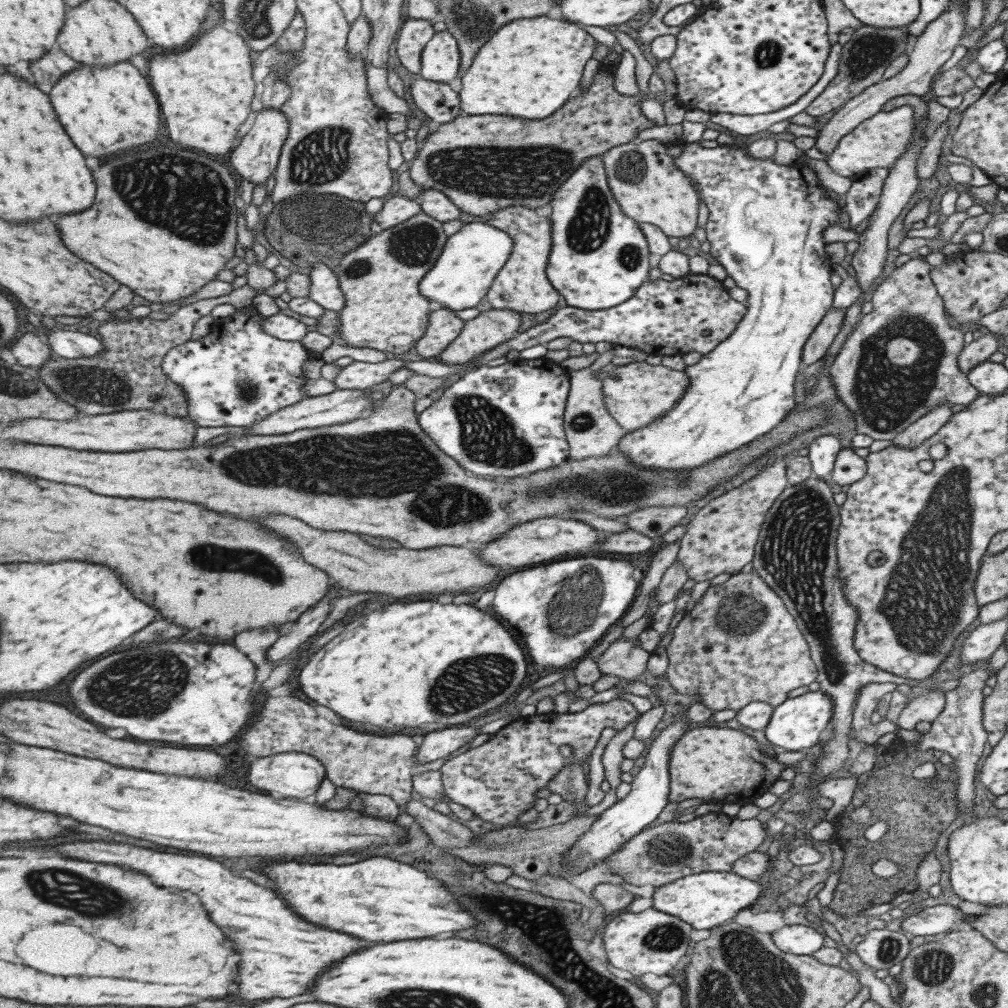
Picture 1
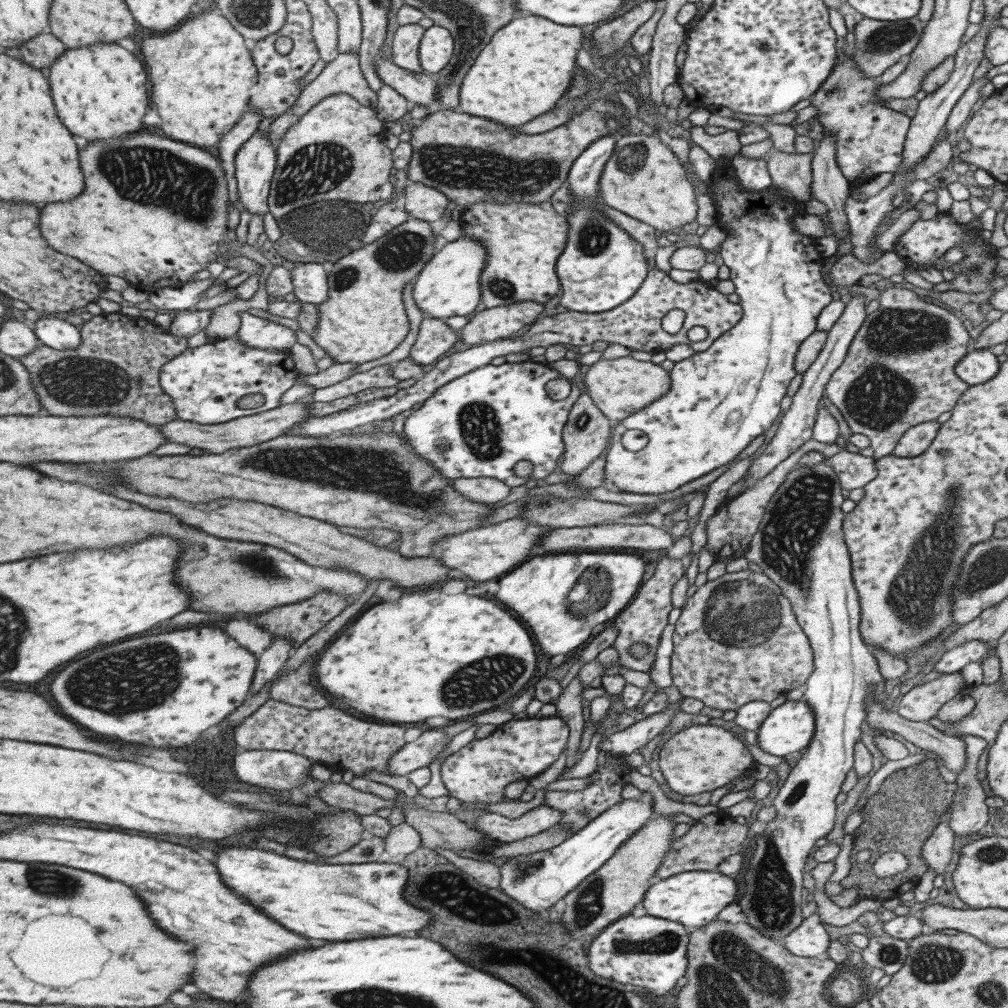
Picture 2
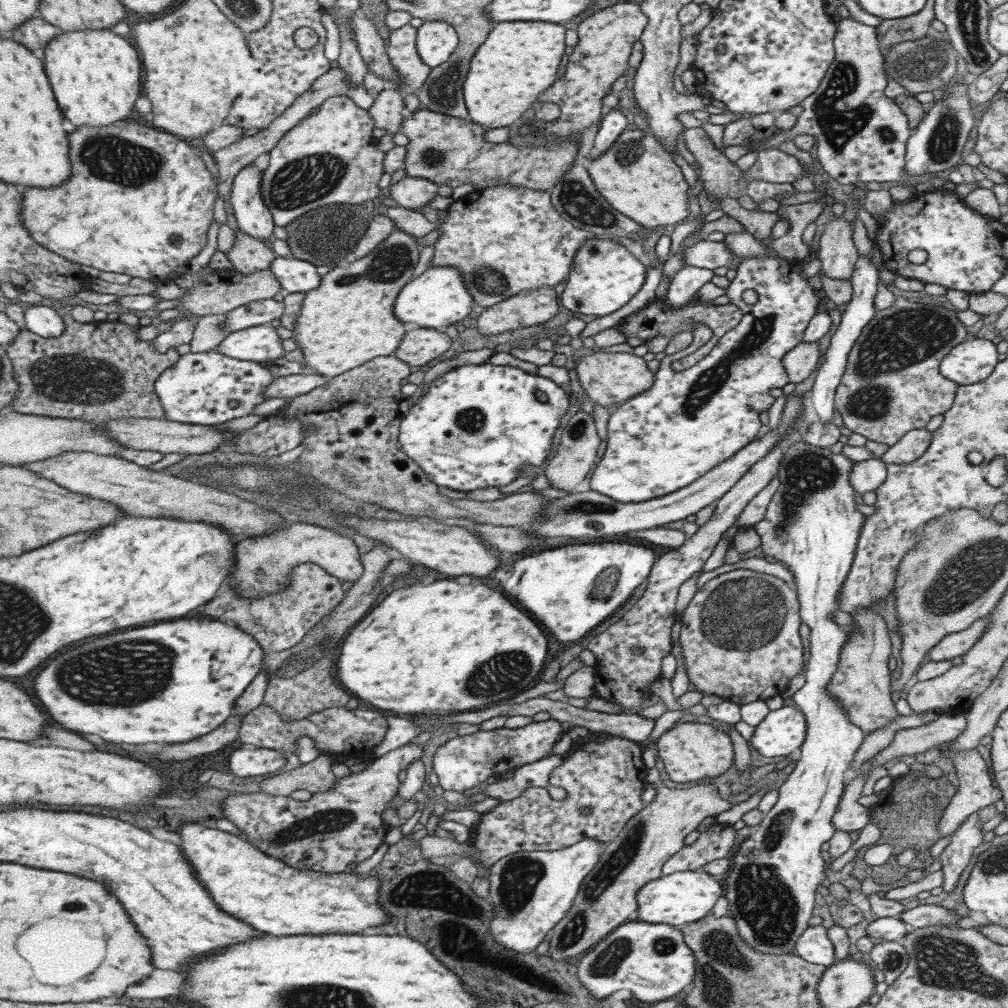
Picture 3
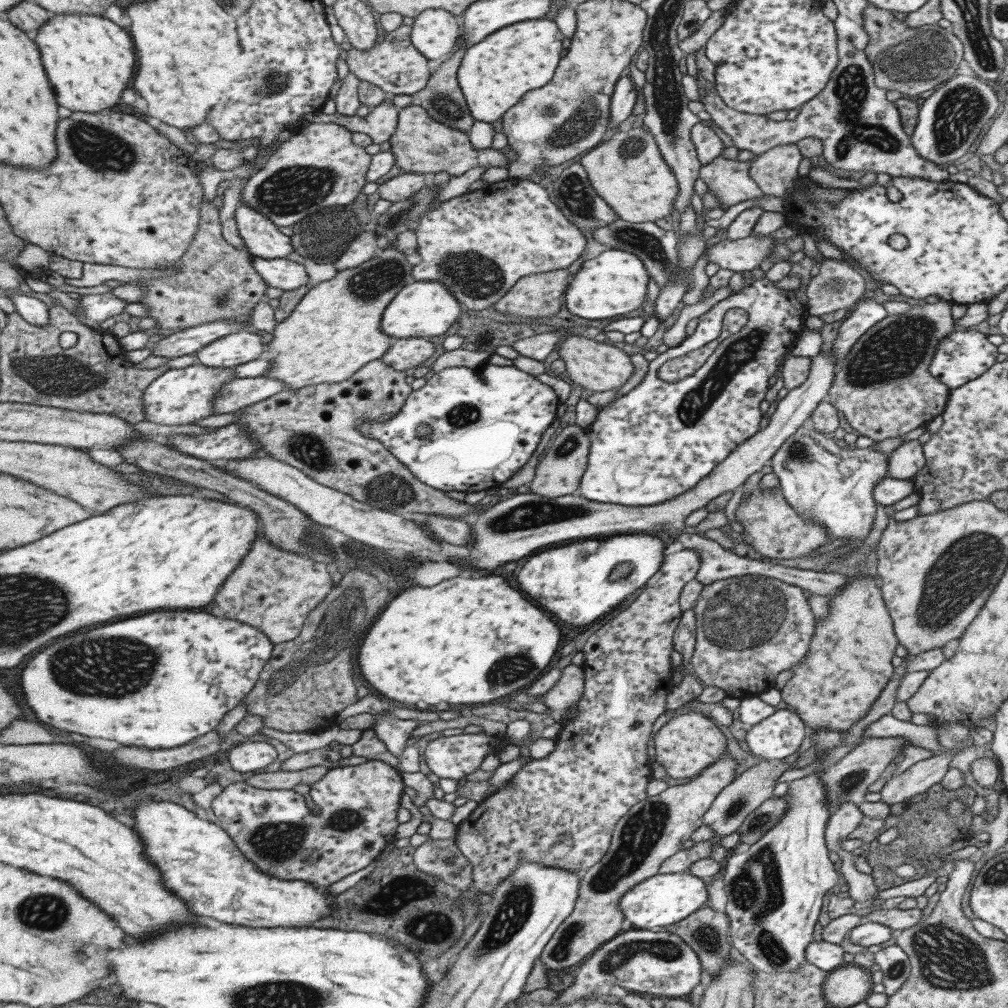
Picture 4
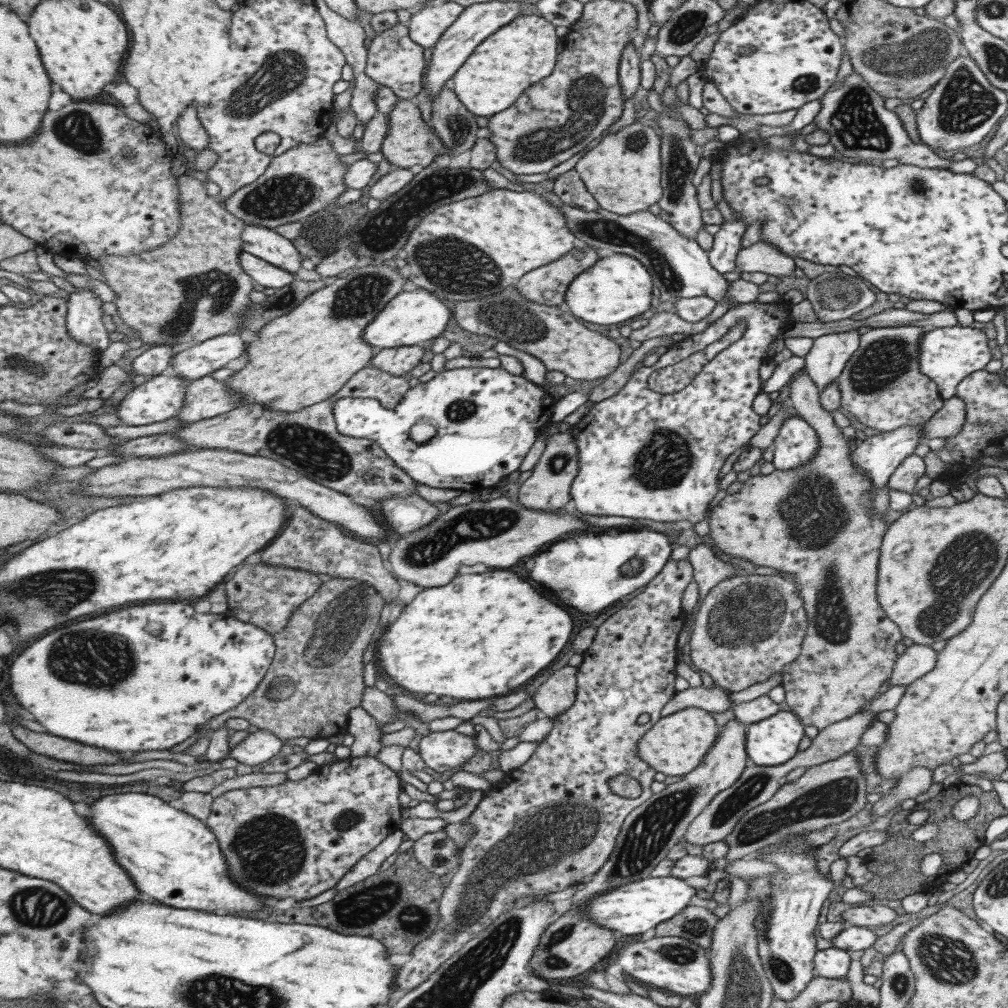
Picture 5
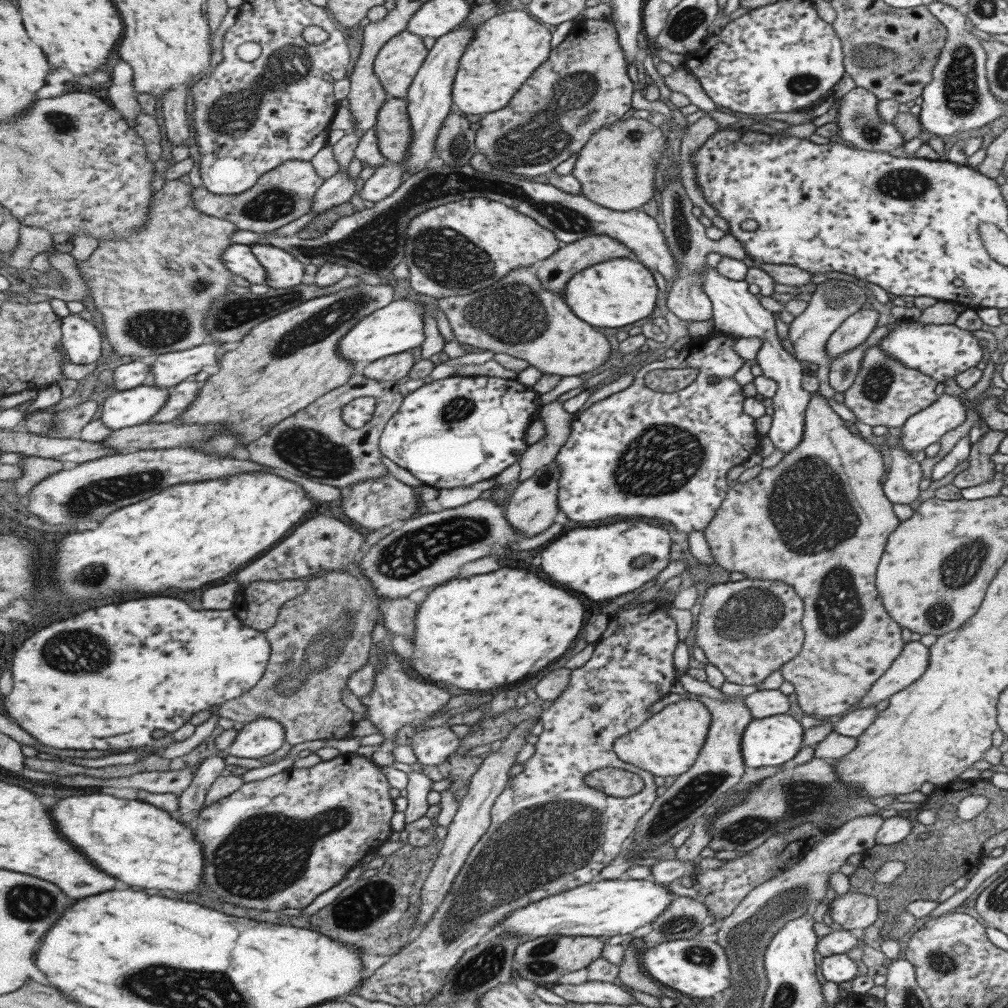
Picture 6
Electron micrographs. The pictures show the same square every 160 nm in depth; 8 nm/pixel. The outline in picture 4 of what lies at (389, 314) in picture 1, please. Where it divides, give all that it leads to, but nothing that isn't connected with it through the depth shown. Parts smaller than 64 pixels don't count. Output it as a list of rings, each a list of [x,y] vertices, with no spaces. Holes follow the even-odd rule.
[[[387,246],[379,256],[373,256],[359,266],[338,270],[333,278],[311,285],[310,289],[299,299],[289,316],[277,322],[269,350],[276,351],[271,359],[271,367],[265,375],[285,384],[286,390],[299,390],[317,384],[337,384],[347,380],[365,363],[381,359],[393,340],[380,329],[380,320],[385,307],[406,284],[414,281],[411,274],[412,266],[395,246]]]

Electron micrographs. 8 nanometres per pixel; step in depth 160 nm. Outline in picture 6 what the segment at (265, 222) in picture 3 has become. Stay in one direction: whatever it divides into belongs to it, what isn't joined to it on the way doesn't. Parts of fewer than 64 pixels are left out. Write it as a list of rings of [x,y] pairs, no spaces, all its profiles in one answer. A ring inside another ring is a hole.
[[[253,244],[252,251],[266,270],[264,284],[273,289],[299,285],[303,276],[303,263],[293,254],[267,244]]]

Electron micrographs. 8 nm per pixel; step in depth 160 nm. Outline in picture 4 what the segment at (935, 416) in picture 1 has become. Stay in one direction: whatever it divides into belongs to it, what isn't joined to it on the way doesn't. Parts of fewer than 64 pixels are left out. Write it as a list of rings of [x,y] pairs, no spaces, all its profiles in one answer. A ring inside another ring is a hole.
[[[917,439],[903,441],[887,453],[886,458],[888,458],[886,475],[897,480],[907,480],[924,465],[922,444]]]

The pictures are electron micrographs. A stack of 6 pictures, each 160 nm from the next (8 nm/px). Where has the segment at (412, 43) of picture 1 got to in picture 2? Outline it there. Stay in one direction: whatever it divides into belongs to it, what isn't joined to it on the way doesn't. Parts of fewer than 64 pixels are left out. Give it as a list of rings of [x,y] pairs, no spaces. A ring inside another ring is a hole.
[[[417,23],[399,25],[391,38],[391,59],[395,66],[408,72],[421,73],[418,46],[424,29]]]

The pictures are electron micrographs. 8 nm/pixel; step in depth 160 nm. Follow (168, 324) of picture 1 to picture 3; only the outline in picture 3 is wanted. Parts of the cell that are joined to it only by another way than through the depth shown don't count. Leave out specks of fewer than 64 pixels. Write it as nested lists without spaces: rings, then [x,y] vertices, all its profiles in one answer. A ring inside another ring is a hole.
[[[68,313],[64,317],[66,333],[59,338],[45,338],[22,329],[14,343],[9,346],[8,355],[14,362],[14,373],[20,382],[20,392],[11,410],[23,414],[34,414],[53,418],[74,418],[96,423],[118,418],[165,419],[166,410],[156,391],[157,379],[180,360],[177,348],[160,353],[153,341],[140,339],[141,326],[137,329],[116,321],[93,321],[81,323]]]

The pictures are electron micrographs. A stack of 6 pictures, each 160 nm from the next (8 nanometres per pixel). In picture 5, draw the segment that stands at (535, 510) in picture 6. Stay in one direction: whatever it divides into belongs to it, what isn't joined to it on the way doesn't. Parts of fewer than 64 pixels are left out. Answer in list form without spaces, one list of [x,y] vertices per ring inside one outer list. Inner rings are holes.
[[[569,431],[554,433],[545,439],[545,448],[531,469],[531,475],[521,483],[517,493],[517,503],[524,509],[542,511],[561,510],[570,499],[569,489],[578,469],[578,452],[575,439]]]

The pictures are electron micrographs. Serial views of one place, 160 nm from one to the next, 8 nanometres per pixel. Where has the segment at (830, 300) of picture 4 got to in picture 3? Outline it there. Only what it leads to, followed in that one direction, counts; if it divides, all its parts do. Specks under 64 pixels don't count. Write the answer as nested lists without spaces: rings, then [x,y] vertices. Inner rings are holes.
[[[840,210],[820,229],[816,235],[816,258],[821,262],[821,271],[829,278],[849,279],[853,265],[858,259],[852,240],[851,224],[840,219]]]

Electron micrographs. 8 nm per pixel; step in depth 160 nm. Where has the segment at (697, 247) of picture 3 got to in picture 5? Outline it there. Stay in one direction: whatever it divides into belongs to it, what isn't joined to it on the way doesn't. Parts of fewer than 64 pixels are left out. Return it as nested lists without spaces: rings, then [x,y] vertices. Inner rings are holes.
[[[755,242],[747,248],[740,248],[735,257],[739,272],[763,272],[773,276],[793,276],[793,259],[781,254],[767,242]]]

